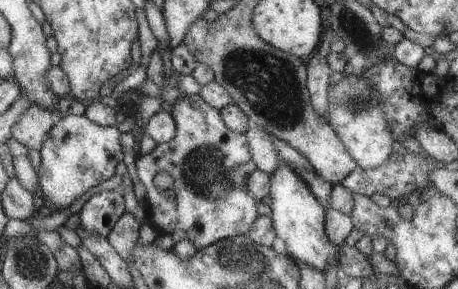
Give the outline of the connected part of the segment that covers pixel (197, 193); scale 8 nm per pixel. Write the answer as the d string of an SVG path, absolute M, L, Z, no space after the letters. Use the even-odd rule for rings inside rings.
M185 95L172 105L172 115L177 123L177 133L165 144L159 144L149 154L139 154L136 157L137 175L145 186L147 199L147 221L153 225L160 235L171 235L175 244L183 239L189 239L197 250L209 247L217 241L231 239L239 235L247 235L251 225L258 217L258 201L249 192L247 183L249 175L256 171L253 155L249 149L246 134L232 131L223 122L219 110L214 109L199 95ZM160 172L166 172L172 177L173 183L166 191L157 188L153 179Z

